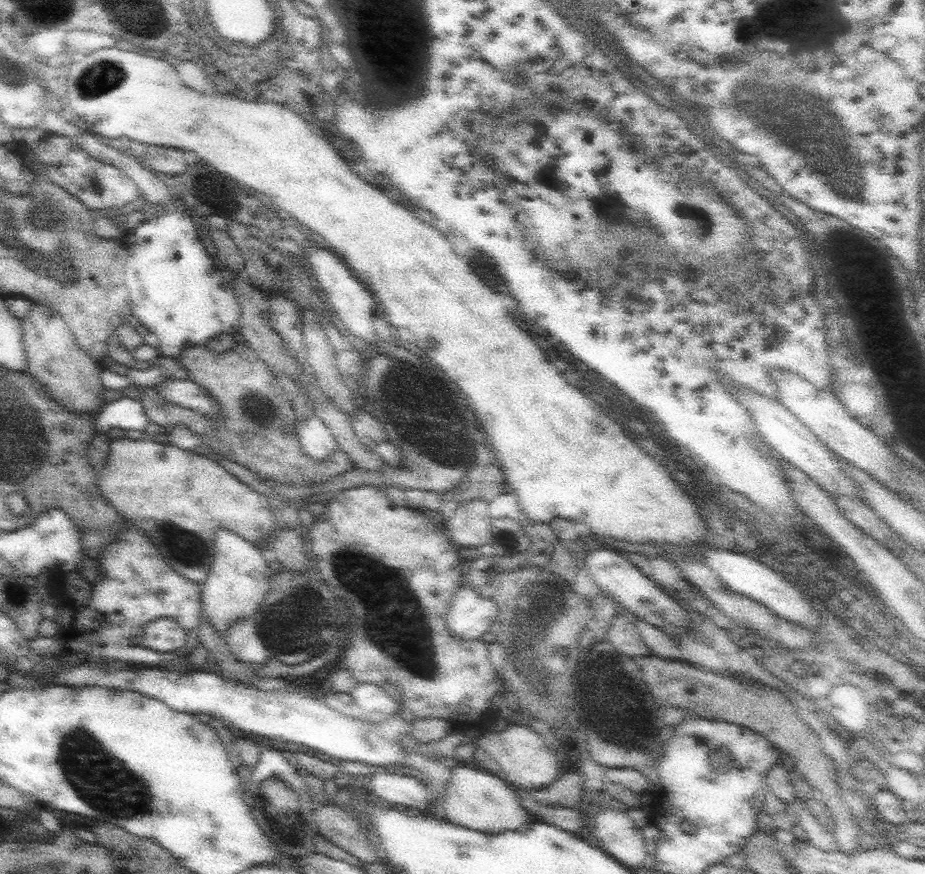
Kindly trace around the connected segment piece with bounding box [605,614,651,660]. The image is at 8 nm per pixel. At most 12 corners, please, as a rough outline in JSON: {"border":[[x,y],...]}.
{"border":[[623,614],[611,620],[605,638],[615,650],[641,660],[651,650]]}

